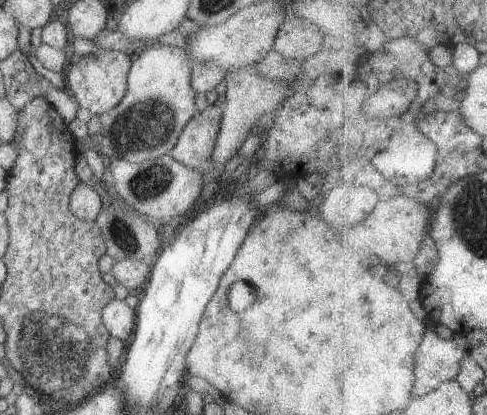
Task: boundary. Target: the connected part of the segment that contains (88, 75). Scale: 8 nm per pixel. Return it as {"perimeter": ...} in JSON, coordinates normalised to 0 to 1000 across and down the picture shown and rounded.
{"perimeter":[[[195,118],[179,135],[164,137],[156,154],[138,157],[131,207],[152,231],[156,248],[191,277],[205,277],[238,255],[257,227],[261,176],[269,159],[273,125]]]}

